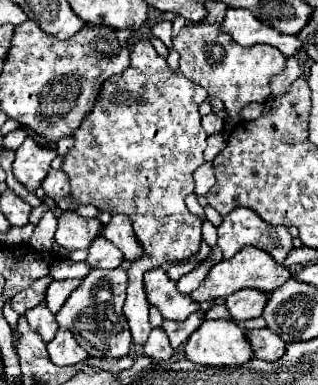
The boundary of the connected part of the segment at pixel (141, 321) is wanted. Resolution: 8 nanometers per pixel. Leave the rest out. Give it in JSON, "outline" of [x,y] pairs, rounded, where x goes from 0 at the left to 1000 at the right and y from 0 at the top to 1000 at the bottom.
{"outline":[[[469,106],[425,112],[412,132],[412,169],[393,190],[343,200],[318,226],[305,268],[280,304],[236,340],[230,387],[198,408],[198,444],[223,465],[223,506],[261,532],[299,532],[311,548],[349,558],[387,553],[412,569],[418,600],[443,636],[456,642],[456,678],[425,678],[406,709],[393,823],[412,849],[412,875],[425,896],[456,896],[475,860],[469,839],[469,787],[450,756],[450,709],[500,694],[538,673],[582,673],[626,647],[632,631],[632,569],[594,553],[582,512],[613,496],[607,444],[645,423],[645,361],[651,345],[632,330],[632,299],[619,294],[626,273],[651,257],[651,236],[588,205],[569,190],[544,190],[513,148],[500,148]]]}

